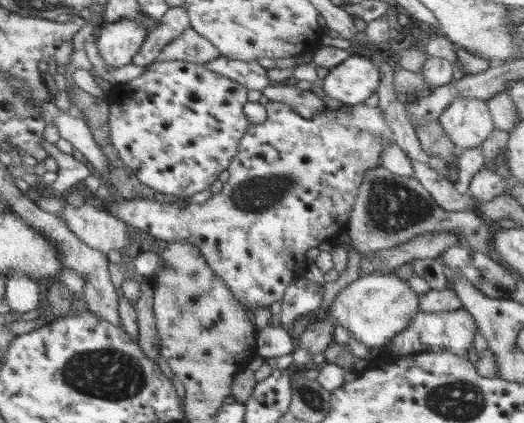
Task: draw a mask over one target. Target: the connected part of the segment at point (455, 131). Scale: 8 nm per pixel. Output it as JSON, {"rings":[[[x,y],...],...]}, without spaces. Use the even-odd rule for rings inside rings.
{"rings":[[[460,94],[442,110],[439,122],[459,148],[482,147],[495,128],[486,101]]]}

